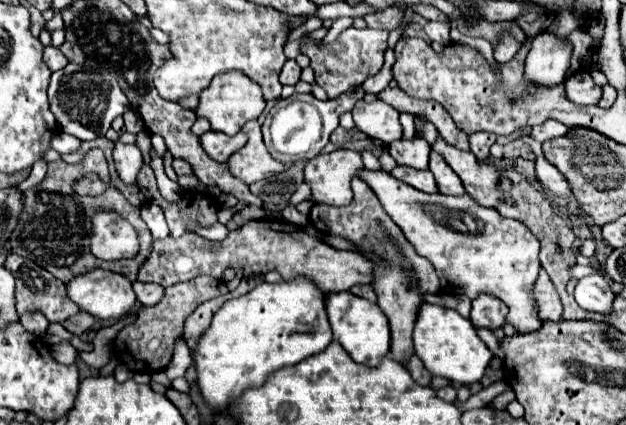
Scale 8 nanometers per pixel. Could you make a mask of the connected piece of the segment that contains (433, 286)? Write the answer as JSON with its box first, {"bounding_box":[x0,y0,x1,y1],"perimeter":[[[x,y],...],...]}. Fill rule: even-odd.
{"bounding_box":[308,177,440,365],"perimeter":[[[360,177],[352,179],[352,191],[354,191],[354,201],[342,209],[324,209],[324,205],[314,205],[308,219],[310,223],[324,233],[334,233],[340,237],[350,239],[358,247],[362,247],[366,253],[374,253],[384,259],[384,263],[376,265],[376,283],[372,283],[376,295],[378,295],[378,305],[384,311],[384,315],[390,321],[390,353],[392,359],[406,365],[408,359],[414,353],[412,345],[412,329],[416,321],[416,305],[422,301],[422,293],[438,293],[440,281],[436,277],[436,271],[432,269],[430,261],[420,257],[414,247],[408,243],[404,233],[400,231],[398,225],[388,217],[388,213],[382,209],[376,193],[368,187],[366,181]]]}

